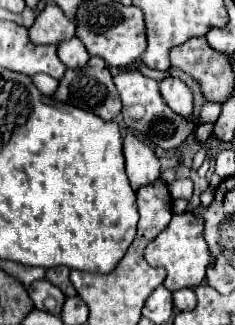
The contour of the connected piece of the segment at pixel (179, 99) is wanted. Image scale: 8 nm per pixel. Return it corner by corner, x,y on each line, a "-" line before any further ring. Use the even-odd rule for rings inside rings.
168,77
160,83
160,93
166,105
182,117
190,117
194,111
194,97
188,85
176,77

